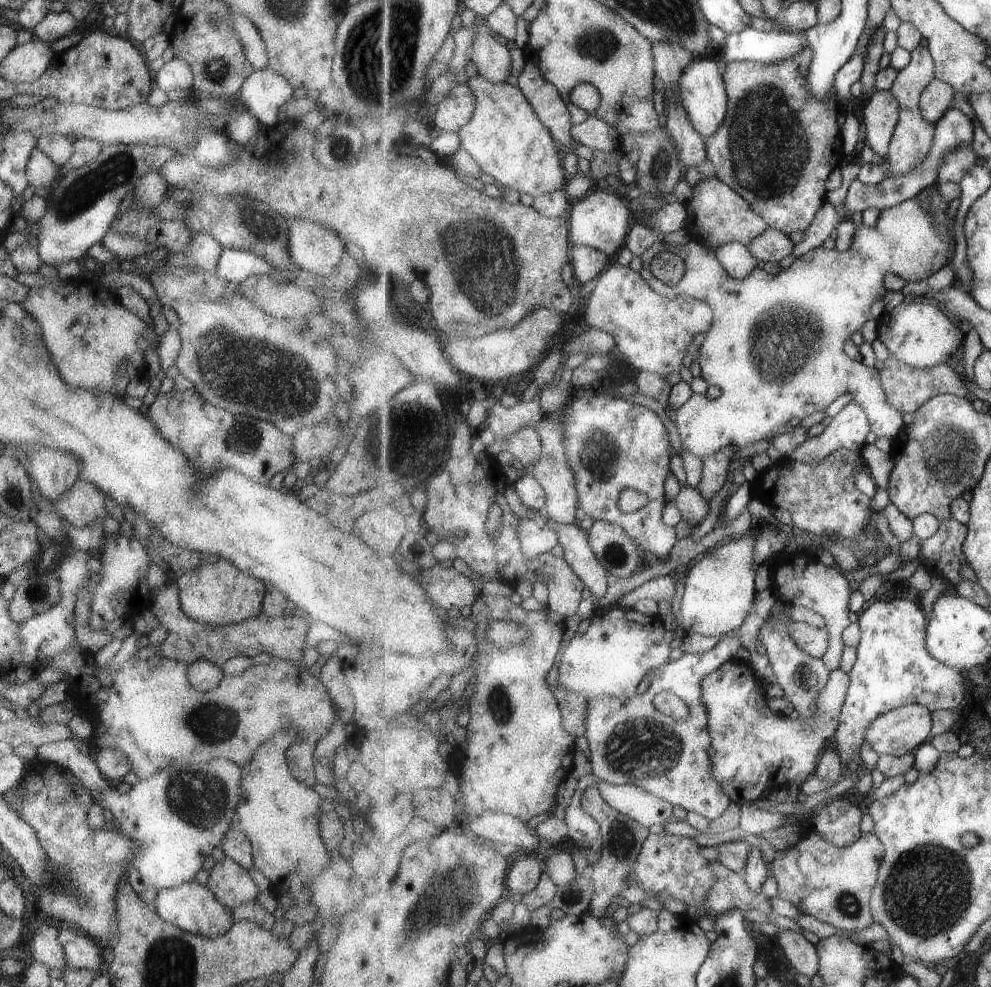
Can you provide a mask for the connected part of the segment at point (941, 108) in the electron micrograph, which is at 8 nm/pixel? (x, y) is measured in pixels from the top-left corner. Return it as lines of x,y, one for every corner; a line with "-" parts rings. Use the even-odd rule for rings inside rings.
933,79
920,96
920,107
924,117
935,125
950,108
955,106
956,94
955,88
947,81

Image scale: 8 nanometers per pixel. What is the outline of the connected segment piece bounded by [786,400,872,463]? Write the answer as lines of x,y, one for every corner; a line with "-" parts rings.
851,400
828,424
828,427
815,437
809,437
803,441
798,447
795,447
786,455
789,459
811,463
813,461
822,461
828,457
833,451
846,448
847,450
858,452
861,454
866,446
868,434
872,433
871,419
864,411
864,408

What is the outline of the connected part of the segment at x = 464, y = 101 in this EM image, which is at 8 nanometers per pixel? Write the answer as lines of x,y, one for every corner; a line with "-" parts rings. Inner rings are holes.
467,83
455,85
451,92
437,104
437,108
436,113
429,122
438,126
441,132
458,133
472,119
476,111
476,98
472,88

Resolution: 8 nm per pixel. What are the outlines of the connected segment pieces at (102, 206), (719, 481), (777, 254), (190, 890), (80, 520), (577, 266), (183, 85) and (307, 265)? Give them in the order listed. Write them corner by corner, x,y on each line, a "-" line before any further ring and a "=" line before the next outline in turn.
104,145
93,160
62,172
49,189
45,212
33,228
38,240
34,249
41,264
55,266
64,260
78,261
109,230
123,196
146,172
157,171
165,161
175,156
176,151
165,146
=
731,445
703,460
701,480
696,489
707,502
713,502
717,494
723,490
723,486
727,484
727,476
730,476
732,468
731,457
735,455
738,448
737,445
=
769,228
747,246
761,262
780,263
793,252
795,245
783,231
=
193,879
159,891
149,905
165,922
196,935
213,938
222,935
231,925
230,910
221,906
207,885
197,884
=
77,478
53,503
72,526
87,527
94,521
101,523
107,516
103,499
104,494
98,488
=
572,244
569,263
577,283
583,285
595,281
601,272
607,268
609,255
585,245
=
172,57
153,73
153,85
159,87
163,92
169,90
190,90
192,83
192,72
189,65
179,57
=
293,220
286,228
286,245
296,268
314,275
329,274
343,254
337,233
325,232
319,224
307,220

